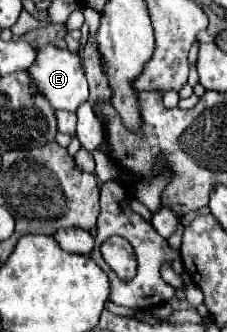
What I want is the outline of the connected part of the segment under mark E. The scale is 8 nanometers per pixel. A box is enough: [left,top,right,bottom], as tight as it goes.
[29,45,89,111]

